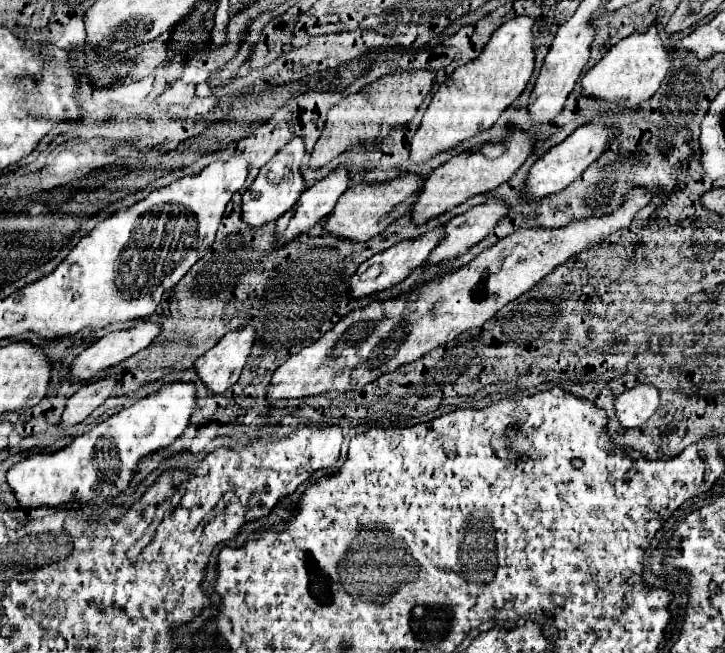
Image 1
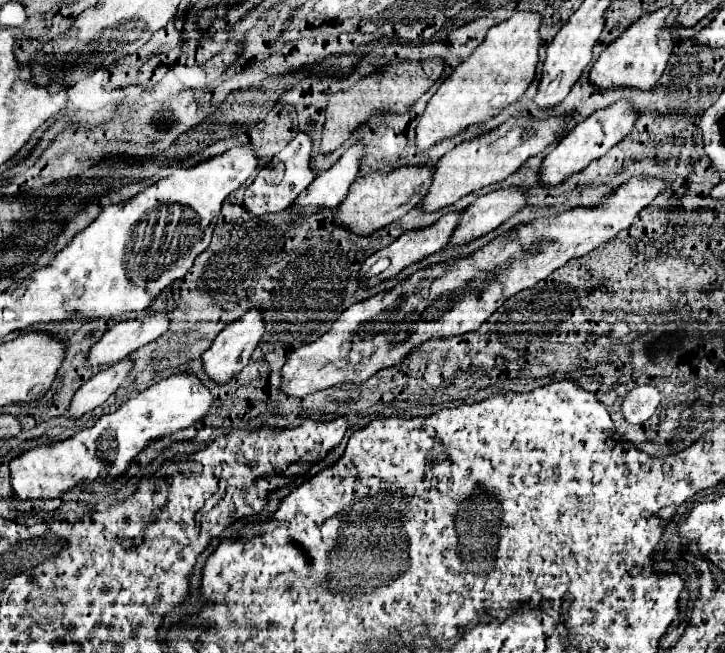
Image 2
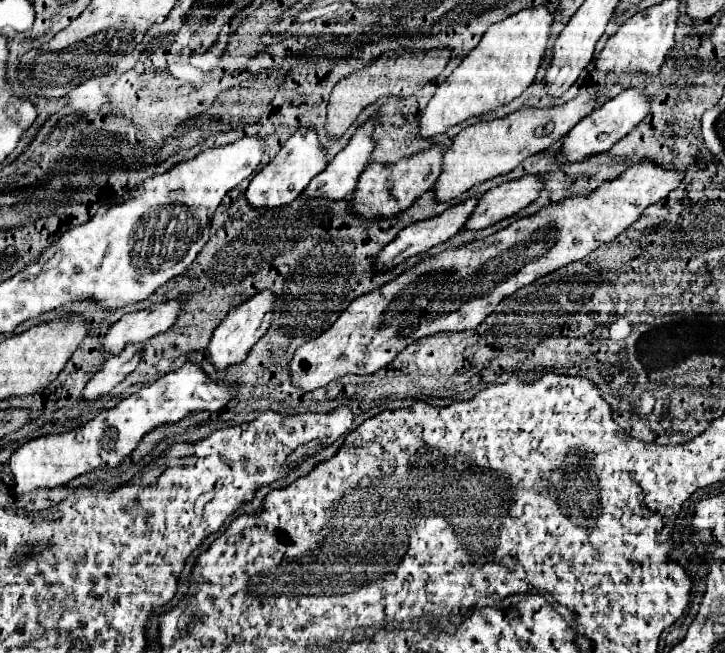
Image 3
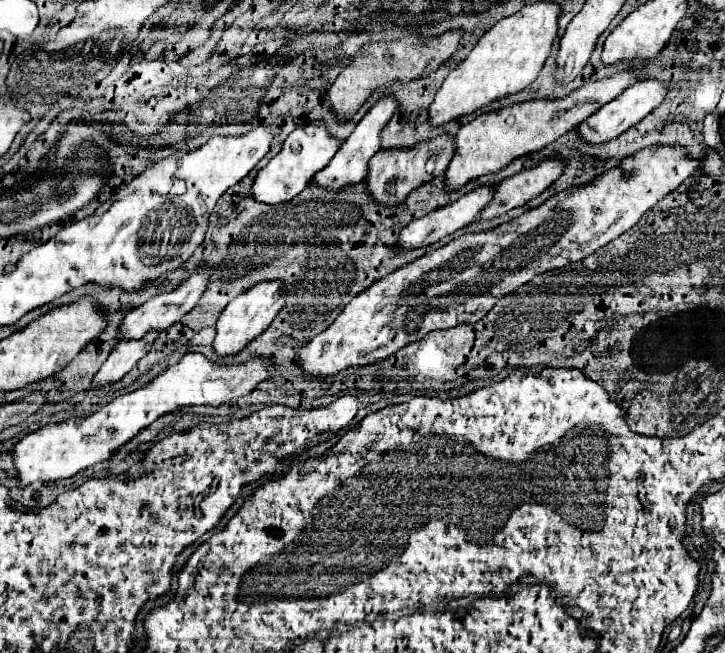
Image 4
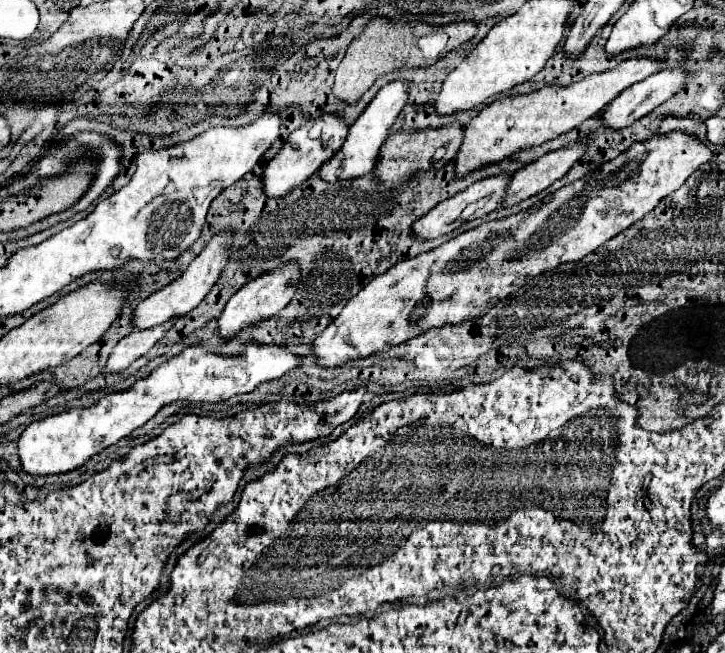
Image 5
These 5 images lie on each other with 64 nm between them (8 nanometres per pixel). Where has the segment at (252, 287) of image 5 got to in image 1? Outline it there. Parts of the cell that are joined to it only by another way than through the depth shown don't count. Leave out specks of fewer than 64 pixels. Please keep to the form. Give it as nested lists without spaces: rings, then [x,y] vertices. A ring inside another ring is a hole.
[[[248,324],[242,330],[228,332],[212,350],[194,362],[200,382],[212,394],[224,394],[230,386],[236,384],[252,350],[254,338],[256,330],[252,324]]]

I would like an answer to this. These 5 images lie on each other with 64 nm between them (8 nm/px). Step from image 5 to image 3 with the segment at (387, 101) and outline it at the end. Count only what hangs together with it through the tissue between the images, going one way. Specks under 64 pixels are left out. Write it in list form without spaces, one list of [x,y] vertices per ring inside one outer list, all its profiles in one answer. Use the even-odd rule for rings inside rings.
[[[368,120],[362,128],[358,128],[350,144],[336,154],[336,158],[326,166],[324,172],[312,178],[308,188],[302,192],[304,198],[316,198],[316,196],[324,196],[330,200],[352,198],[352,190],[374,150],[372,122],[374,120]]]

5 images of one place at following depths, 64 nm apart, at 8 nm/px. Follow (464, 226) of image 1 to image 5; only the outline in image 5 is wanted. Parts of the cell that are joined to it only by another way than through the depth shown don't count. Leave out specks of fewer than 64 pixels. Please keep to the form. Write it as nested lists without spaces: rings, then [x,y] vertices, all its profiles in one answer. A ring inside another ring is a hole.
[[[572,142],[562,150],[550,152],[536,162],[520,168],[512,174],[512,180],[506,188],[506,196],[500,204],[500,208],[514,206],[530,196],[536,196],[538,192],[546,190],[550,184],[554,184],[558,178],[562,178],[584,154],[584,142]]]

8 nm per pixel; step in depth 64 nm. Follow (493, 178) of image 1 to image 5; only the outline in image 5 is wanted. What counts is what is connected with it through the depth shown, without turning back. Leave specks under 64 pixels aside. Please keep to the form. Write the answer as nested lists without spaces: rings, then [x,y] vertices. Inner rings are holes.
[[[632,58],[632,60],[620,62],[610,72],[586,76],[584,80],[580,80],[572,86],[564,86],[564,88],[562,86],[546,86],[538,92],[530,92],[526,96],[504,98],[504,100],[498,100],[498,102],[482,108],[480,114],[464,126],[464,140],[454,158],[456,178],[464,178],[466,174],[470,174],[478,168],[498,164],[524,148],[540,146],[548,140],[558,138],[560,134],[570,132],[572,128],[578,128],[584,120],[596,116],[604,106],[608,106],[622,90],[644,80],[646,76],[660,72],[662,66],[664,66],[662,60]]]

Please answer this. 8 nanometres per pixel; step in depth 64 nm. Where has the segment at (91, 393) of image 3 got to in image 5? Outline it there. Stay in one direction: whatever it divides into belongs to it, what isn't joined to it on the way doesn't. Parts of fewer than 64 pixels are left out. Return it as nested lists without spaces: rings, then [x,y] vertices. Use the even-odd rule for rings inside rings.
[[[174,320],[148,328],[148,330],[138,330],[128,334],[126,338],[122,338],[116,348],[112,350],[102,374],[122,374],[134,360],[138,360],[140,356],[144,356],[164,334],[166,330],[174,324]]]

